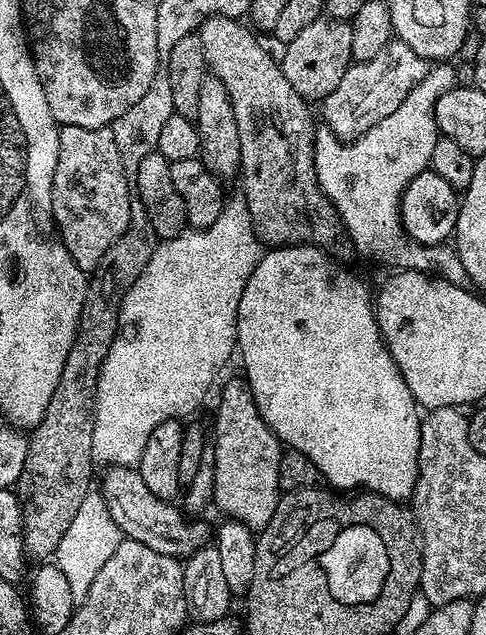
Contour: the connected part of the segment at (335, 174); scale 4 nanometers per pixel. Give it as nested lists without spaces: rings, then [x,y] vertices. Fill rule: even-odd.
[[[425,84],[412,87],[408,99],[388,119],[380,119],[376,127],[354,141],[343,143],[331,129],[319,128],[314,134],[314,166],[326,198],[338,212],[345,236],[358,244],[360,252],[386,265],[395,265],[395,270],[429,273],[461,289],[470,289],[470,276],[464,271],[464,263],[460,263],[457,249],[446,243],[421,245],[402,227],[404,191],[416,175],[427,172],[432,147],[439,139],[434,108],[443,90],[426,88]]]

